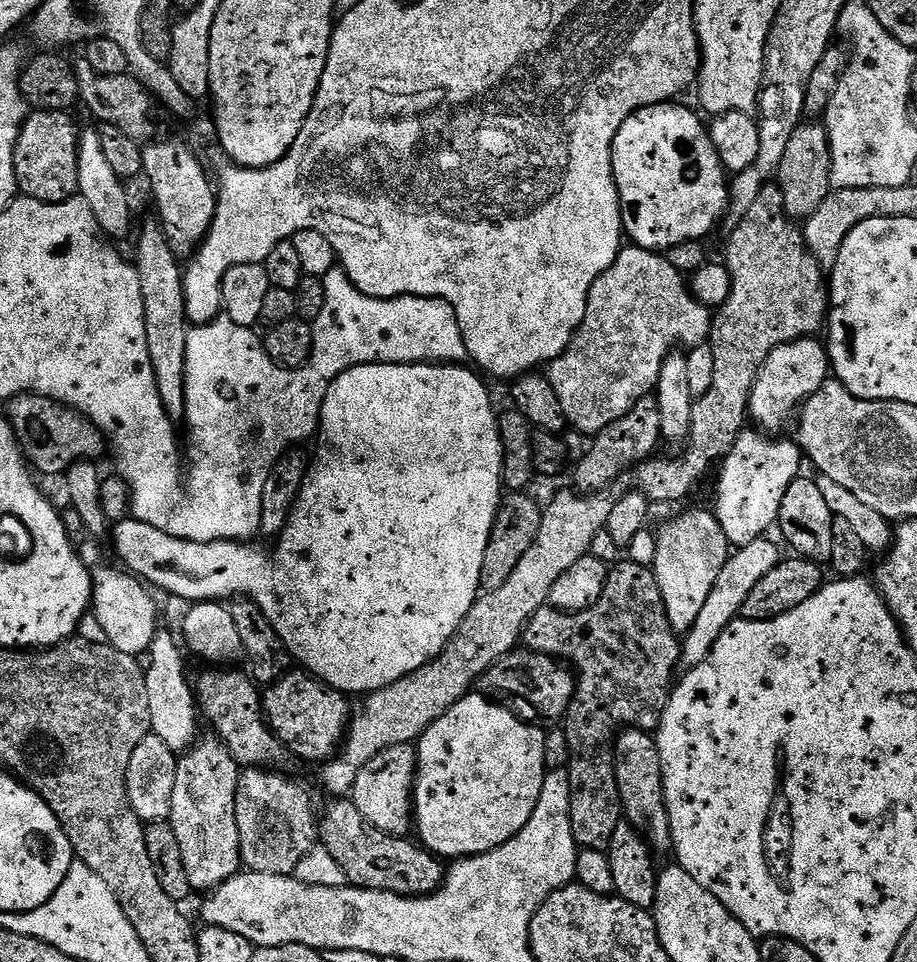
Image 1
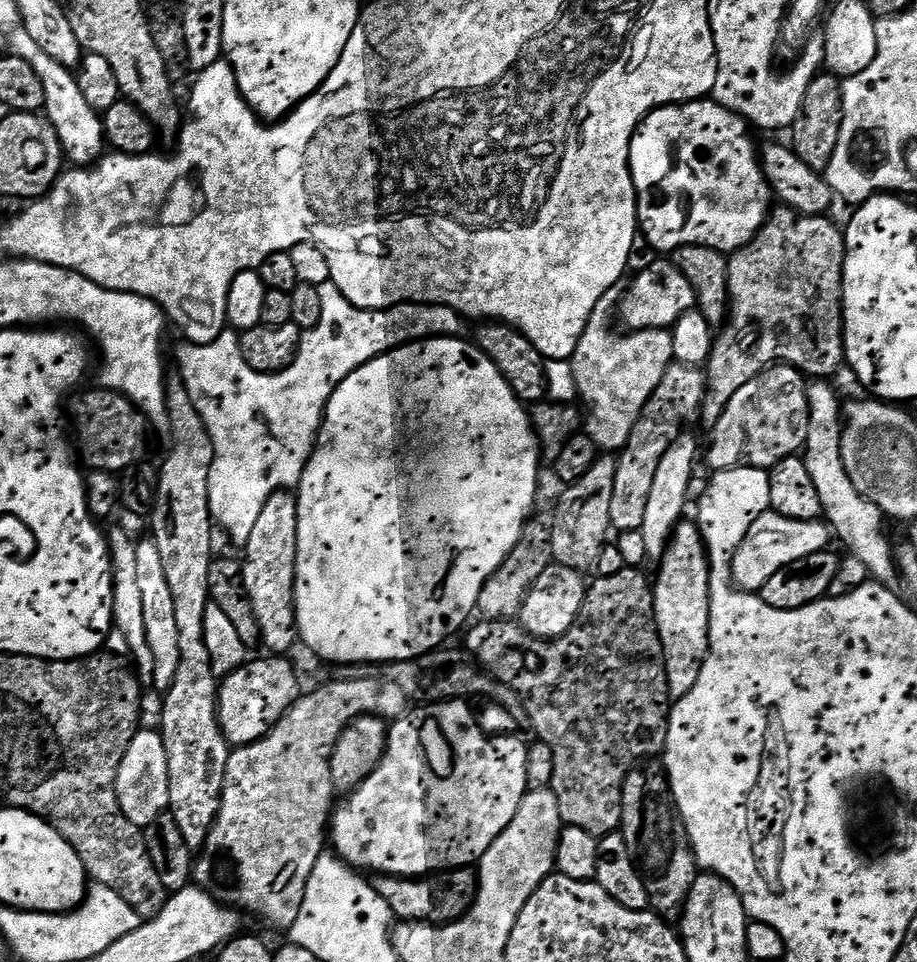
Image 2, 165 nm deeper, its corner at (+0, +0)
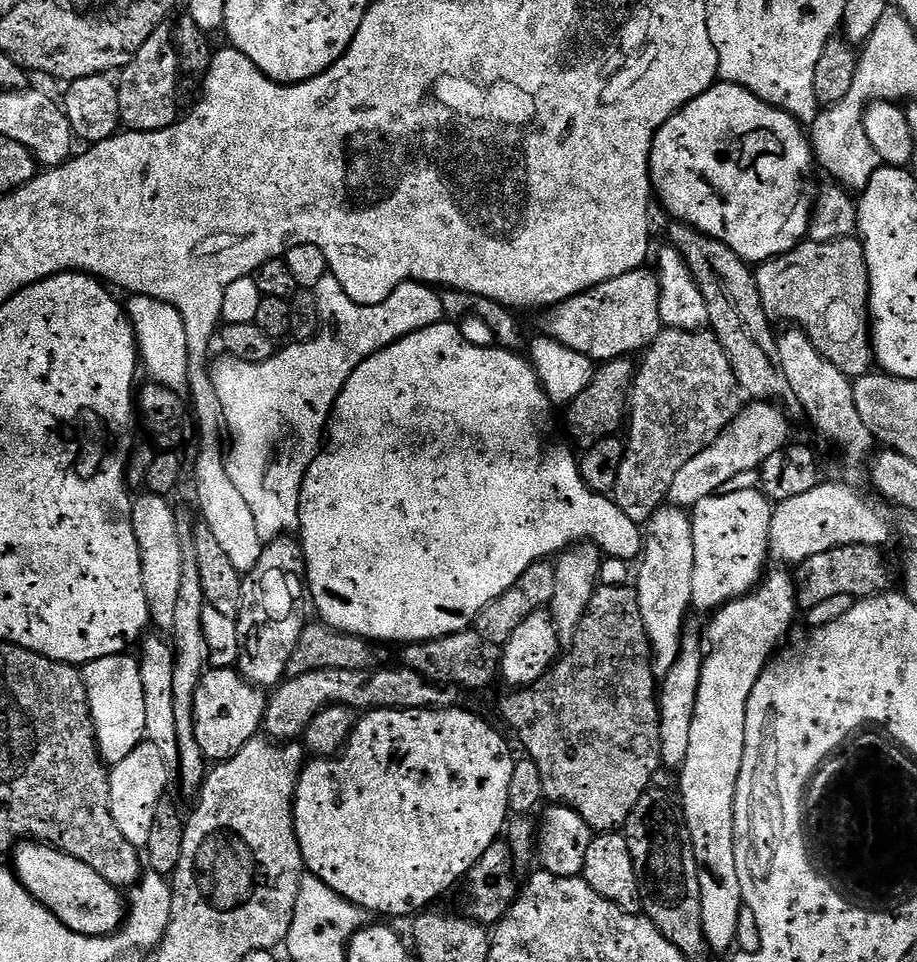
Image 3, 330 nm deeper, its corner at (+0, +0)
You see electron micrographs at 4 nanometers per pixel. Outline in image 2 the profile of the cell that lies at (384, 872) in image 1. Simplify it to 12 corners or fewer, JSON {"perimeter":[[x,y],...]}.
{"perimeter":[[471,867],[427,878],[377,875],[393,917],[451,924],[471,910]]}

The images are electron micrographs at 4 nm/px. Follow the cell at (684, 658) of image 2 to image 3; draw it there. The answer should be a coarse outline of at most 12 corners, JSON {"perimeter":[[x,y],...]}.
{"perimeter":[[685,631],[658,688],[661,765],[679,769],[706,652]]}

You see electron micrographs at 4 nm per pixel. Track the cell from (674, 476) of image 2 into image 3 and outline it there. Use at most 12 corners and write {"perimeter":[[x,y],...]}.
{"perimeter":[[662,506],[642,532],[634,587],[662,678],[692,608],[694,530]]}

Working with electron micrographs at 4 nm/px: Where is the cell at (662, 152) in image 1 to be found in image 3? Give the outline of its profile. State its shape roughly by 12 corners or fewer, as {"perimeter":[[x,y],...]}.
{"perimeter":[[717,82],[656,131],[655,199],[749,265],[804,243],[810,136]]}

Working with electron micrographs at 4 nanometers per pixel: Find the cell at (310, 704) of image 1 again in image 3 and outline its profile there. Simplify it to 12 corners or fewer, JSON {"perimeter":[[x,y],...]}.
{"perimeter":[[235,667],[205,671],[194,738],[234,758],[263,729],[265,689]]}

